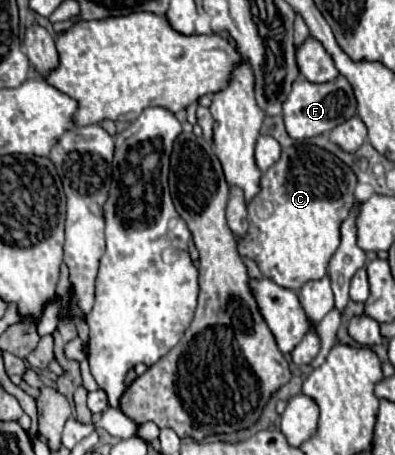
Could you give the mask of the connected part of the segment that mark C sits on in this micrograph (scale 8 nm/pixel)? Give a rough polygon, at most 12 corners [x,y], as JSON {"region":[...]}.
{"region":[[283,148],[249,202],[239,254],[299,290],[323,278],[357,176]]}

